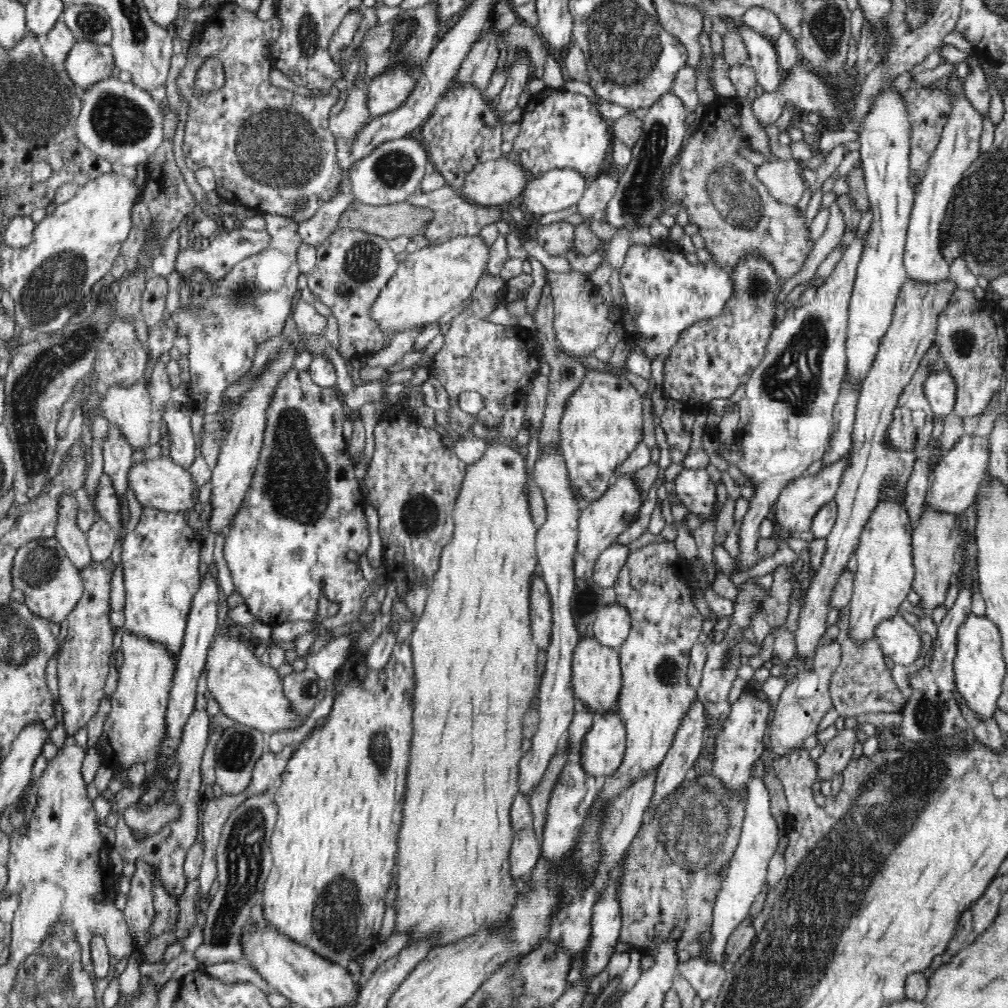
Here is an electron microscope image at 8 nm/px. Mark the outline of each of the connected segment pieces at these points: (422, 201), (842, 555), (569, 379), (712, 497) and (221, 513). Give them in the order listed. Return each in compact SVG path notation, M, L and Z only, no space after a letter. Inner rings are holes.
M443 187L434 191L416 191L408 198L408 203L416 207L424 207L424 210L431 212L428 224L422 228L421 236L428 239L430 246L444 244L458 236L478 236L482 227L492 224L501 218L500 206L485 207L474 203L469 203L457 190L452 187Z
M907 278L903 284L895 304L892 322L880 343L876 358L862 382L862 392L855 410L852 444L849 450L849 465L845 468L840 479L834 502L837 504L837 517L830 534L825 539L825 551L820 564L815 570L806 592L804 606L798 618L798 630L795 632L796 658L788 661L788 668L781 670L781 676L790 684L798 672L806 670L817 653L820 638L827 630L826 622L835 587L839 582L844 568L847 568L850 556L855 554L859 544L861 530L868 522L872 511L878 502L882 488L886 484L895 484L897 490L905 492L907 482L914 470L914 462L918 452L896 451L888 445L886 436L890 422L894 420L894 408L904 388L910 384L913 374L917 371L923 356L927 354L930 345L937 335L937 320L941 310L948 304L953 292L958 289L951 280L942 282L917 282Z
M549 284L544 285L543 293L537 304L537 309L533 314L533 320L537 326L536 338L539 339L542 345L543 358L550 365L551 373L549 374L548 396L546 396L546 406L544 408L544 418L541 422L542 426L539 430L539 448L540 451L545 449L550 443L556 445L556 449L560 449L561 438L559 435L559 426L563 412L568 398L581 388L584 376L588 372L588 368L577 358L572 357L570 354L562 351L557 344L556 331L554 330L554 313L553 302L550 292Z
M681 467L676 478L674 479L675 483L675 489L676 494L678 495L678 499L680 499L680 502L684 507L686 507L686 510L688 510L688 513L693 512L694 514L698 514L699 516L703 517L703 522L708 520L710 518L710 514L712 514L714 507L721 507L716 506L716 485L712 483L712 480L710 479L710 476L708 473L706 473L705 469L687 469L685 467Z
M289 338L280 344L277 357L267 363L265 371L259 374L258 382L254 384L254 388L248 390L239 398L239 407L231 418L229 431L223 439L216 466L212 469L211 474L212 491L210 501L213 509L211 510L209 522L214 536L218 530L226 533L228 528L232 526L233 518L242 506L246 491L250 488L252 476L254 476L258 464L260 450L262 450L264 430L266 428L266 408L270 406L272 393L277 390L286 372L293 368L293 362L297 355L295 347Z

